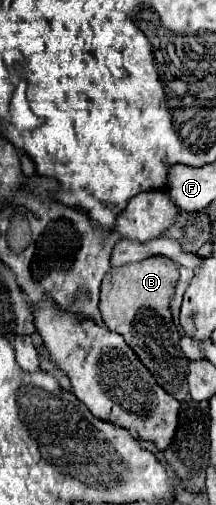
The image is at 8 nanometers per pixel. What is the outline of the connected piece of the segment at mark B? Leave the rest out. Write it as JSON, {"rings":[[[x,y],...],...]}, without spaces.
{"rings":[[[150,256],[136,264],[110,268],[100,288],[100,312],[106,328],[124,336],[128,346],[134,348],[138,358],[154,374],[156,382],[176,400],[184,400],[188,396],[188,358],[178,346],[180,334],[170,314],[170,296],[176,280],[176,262],[166,256]]]}

